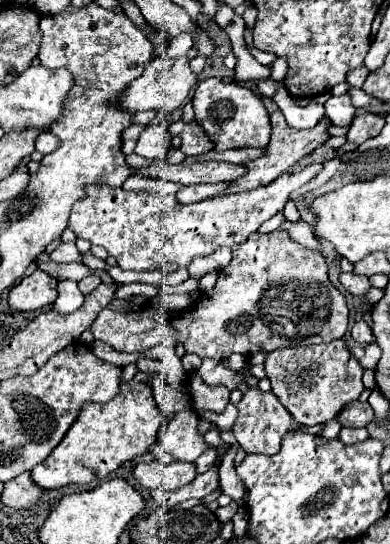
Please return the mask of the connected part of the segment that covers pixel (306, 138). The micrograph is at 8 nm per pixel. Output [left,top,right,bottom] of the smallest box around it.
[221,111,331,195]

